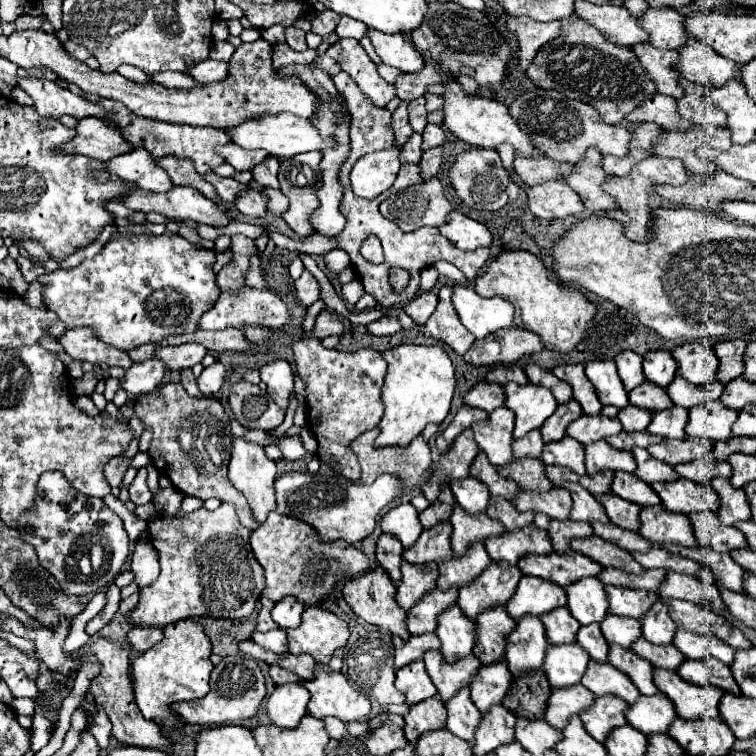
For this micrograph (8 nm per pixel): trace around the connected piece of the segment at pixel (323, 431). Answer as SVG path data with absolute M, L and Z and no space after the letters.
M302 337L294 345L298 375L306 381L308 393L308 427L318 439L318 455L324 463L338 463L332 467L354 483L360 479L360 465L350 443L364 431L378 425L384 413L380 389L386 375L384 357L378 351L362 349L356 353L342 353L326 349L320 339Z

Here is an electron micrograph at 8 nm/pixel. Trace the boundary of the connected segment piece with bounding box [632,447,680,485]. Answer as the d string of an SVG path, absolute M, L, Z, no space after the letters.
M636 447L636 451L632 451L634 459L636 459L636 475L646 481L648 485L656 483L656 481L676 481L680 475L668 465L668 463L660 463L658 459L654 459L646 449Z

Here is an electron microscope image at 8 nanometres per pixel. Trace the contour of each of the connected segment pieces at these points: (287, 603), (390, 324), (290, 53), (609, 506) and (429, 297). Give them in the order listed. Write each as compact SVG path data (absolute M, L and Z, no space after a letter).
M284 597L280 599L274 609L272 609L272 619L282 627L282 629L290 629L290 627L298 627L300 625L300 615L304 611L304 605L298 599L290 599Z
M382 317L382 319L378 319L378 321L368 323L366 329L368 329L372 335L382 337L382 335L394 335L394 333L398 333L398 331L402 329L402 325L398 323L396 317Z
M276 43L272 47L272 65L274 69L280 69L286 63L306 63L306 61L314 61L317 57L315 49L308 49L304 53L298 53L291 49L286 43Z
M614 493L598 495L596 499L602 503L602 507L606 509L606 515L610 517L610 521L614 525L630 529L630 531L638 531L638 527L640 527L638 515L640 515L640 509L642 509L640 505L636 505L632 501L626 501L626 499L620 499Z
M426 291L414 297L408 305L404 305L404 311L414 319L418 327L422 327L428 321L428 317L434 313L436 305L438 305L438 295L434 291Z

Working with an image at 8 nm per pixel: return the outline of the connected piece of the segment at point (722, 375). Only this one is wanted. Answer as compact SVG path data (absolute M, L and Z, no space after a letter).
M732 339L732 341L720 341L716 343L716 355L720 359L718 367L718 379L726 385L730 379L736 379L742 375L742 355L744 347L748 343L744 339Z

